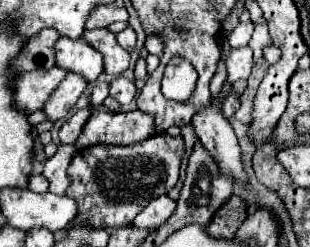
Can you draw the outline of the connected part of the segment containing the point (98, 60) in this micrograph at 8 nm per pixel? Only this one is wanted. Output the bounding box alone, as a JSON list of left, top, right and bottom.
[55,36,103,82]

